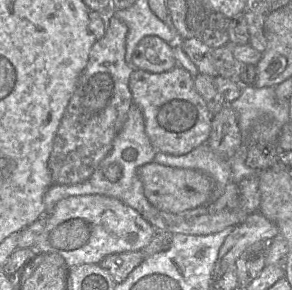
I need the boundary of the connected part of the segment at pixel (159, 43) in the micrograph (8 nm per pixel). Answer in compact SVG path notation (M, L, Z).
M158 36L142 38L132 54L132 67L151 73L170 71L177 64L174 46Z

